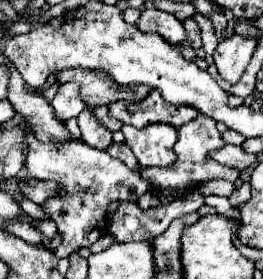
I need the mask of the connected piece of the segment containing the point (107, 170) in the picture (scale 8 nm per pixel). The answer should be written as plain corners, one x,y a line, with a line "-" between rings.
25,132
25,168
29,176
37,180
55,180
61,186
61,194
53,202
43,204
43,212
49,214
59,232
63,234
63,244
55,250
57,258
69,256
75,248
91,246
107,230
107,206
115,200
137,200
149,190
149,182
131,172
123,162
111,158
107,152
89,146
83,140
65,142
39,142
31,132

